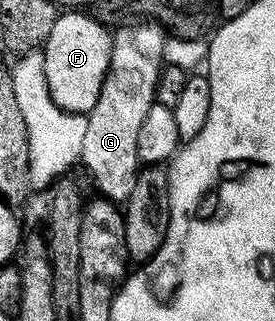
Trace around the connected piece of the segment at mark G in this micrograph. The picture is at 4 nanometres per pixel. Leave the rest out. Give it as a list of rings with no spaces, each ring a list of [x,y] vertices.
[[[154,21],[138,22],[142,23],[130,23],[113,32],[110,68],[100,89],[100,101],[96,101],[89,113],[88,133],[84,135],[81,162],[86,163],[92,174],[98,175],[101,194],[111,201],[129,200],[140,182],[136,137],[144,117],[148,117],[148,109],[156,101],[154,94],[166,53],[167,36],[163,28]]]

